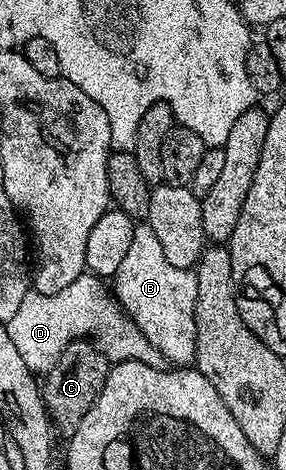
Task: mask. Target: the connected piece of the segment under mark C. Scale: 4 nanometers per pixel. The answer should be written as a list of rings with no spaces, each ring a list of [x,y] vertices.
[[[74,341],[61,353],[57,363],[42,378],[44,407],[48,409],[51,425],[64,436],[70,436],[82,424],[82,416],[90,412],[94,400],[106,384],[110,363],[106,355],[91,341]]]

